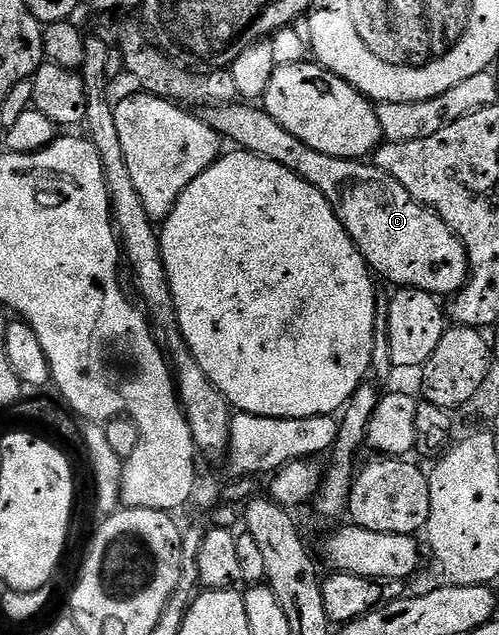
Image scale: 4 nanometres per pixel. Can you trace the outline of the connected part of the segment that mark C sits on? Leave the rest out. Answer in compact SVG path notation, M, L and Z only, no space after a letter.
M254 105L209 106L202 111L201 117L205 124L209 124L209 128L219 133L220 139L227 141L228 138L229 141L236 142L239 145L236 147L240 151L256 154L265 160L273 160L289 168L289 172L313 184L313 188L317 188L317 192L321 192L321 196L329 200L337 220L341 220L345 232L349 232L349 236L354 240L355 246L368 266L380 279L388 278L393 284L392 287L424 290L436 296L444 296L443 294L454 296L463 289L469 277L467 253L463 247L463 241L447 227L445 220L441 220L432 210L428 210L416 198L409 196L409 192L405 192L400 182L393 180L393 176L389 176L378 166L354 158L325 156L325 152L317 152L317 148L309 148L309 144L297 140L293 132L285 132L285 128L281 128L281 124L277 124L277 120L273 120L273 116L269 116L266 110L262 108L254 110L251 106Z

